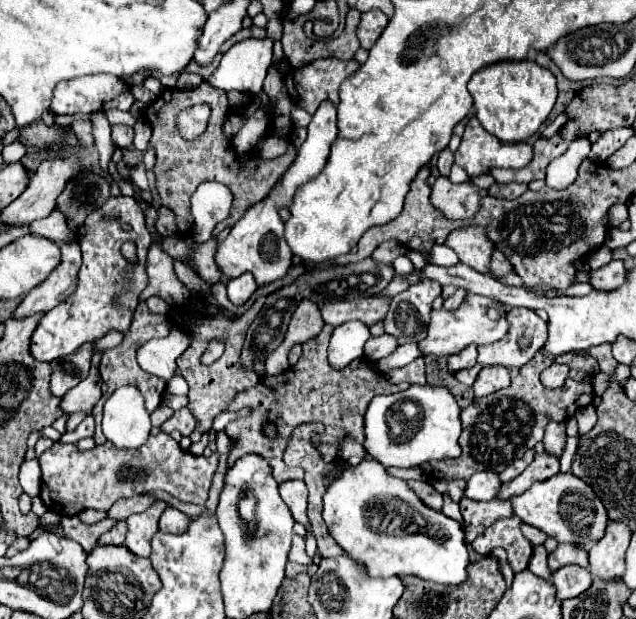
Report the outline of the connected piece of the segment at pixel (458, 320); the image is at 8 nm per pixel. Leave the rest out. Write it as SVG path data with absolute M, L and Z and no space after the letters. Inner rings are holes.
M470 294L462 306L454 312L446 312L446 310L432 310L432 320L428 324L428 334L424 340L420 340L420 350L424 354L434 354L434 356L450 356L450 354L458 354L462 348L466 348L468 344L490 344L500 340L506 332L508 332L508 322L502 316L500 320L490 320L486 318L486 310L492 306L494 302L476 294Z

